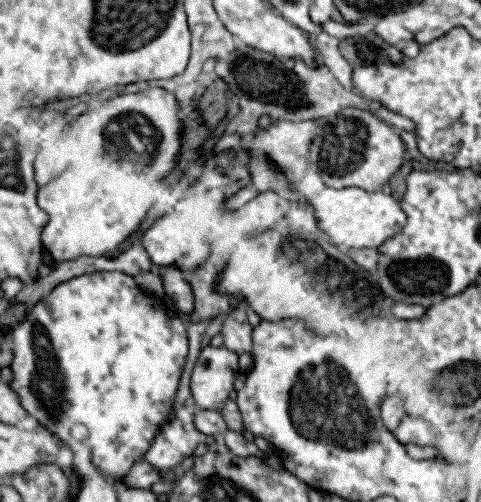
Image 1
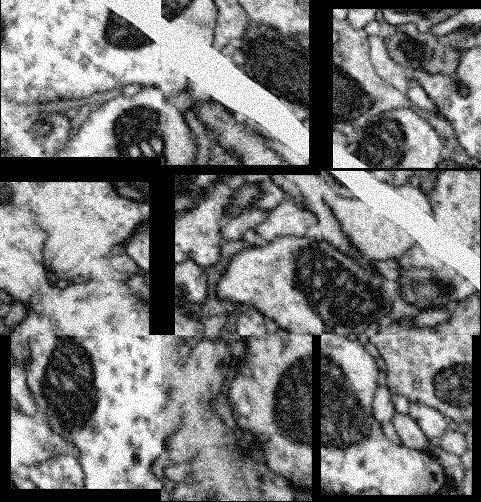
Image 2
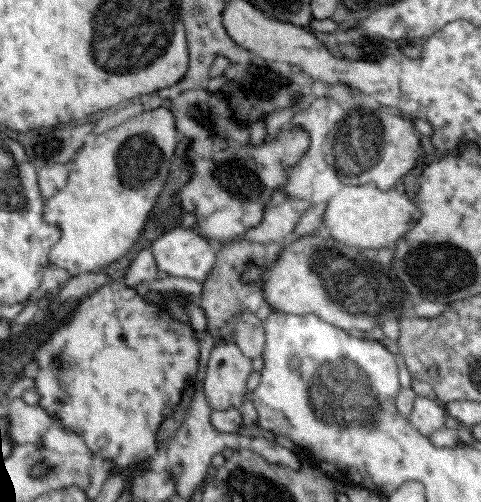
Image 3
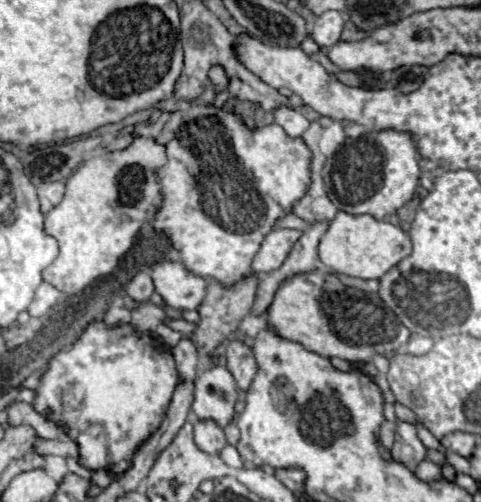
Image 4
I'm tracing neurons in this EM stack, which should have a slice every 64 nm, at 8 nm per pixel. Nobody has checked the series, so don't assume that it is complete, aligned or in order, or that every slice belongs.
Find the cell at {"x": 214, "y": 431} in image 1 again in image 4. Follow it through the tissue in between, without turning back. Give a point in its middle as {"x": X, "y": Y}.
{"x": 209, "y": 437}

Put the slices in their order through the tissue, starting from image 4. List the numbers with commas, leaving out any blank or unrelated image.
4, 3, 1, 2

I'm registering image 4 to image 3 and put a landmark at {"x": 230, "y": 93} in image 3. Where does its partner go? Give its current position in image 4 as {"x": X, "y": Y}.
{"x": 228, "y": 118}

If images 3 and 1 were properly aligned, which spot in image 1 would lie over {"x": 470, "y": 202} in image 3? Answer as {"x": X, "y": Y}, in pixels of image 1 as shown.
{"x": 453, "y": 210}

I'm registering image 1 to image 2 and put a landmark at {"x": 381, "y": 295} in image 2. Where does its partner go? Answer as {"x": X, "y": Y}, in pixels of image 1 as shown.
{"x": 369, "y": 286}

